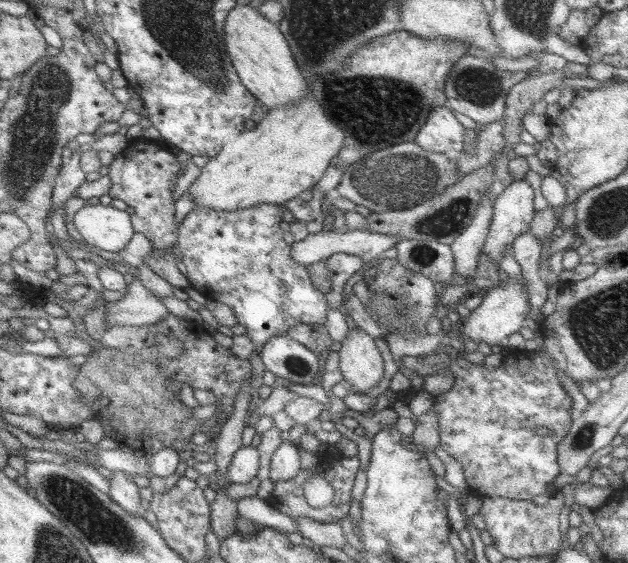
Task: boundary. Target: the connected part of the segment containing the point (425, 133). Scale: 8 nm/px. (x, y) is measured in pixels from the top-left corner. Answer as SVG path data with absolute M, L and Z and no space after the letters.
M445 105L438 106L430 109L412 142L424 151L440 153L452 160L463 151L464 131L464 127Z

